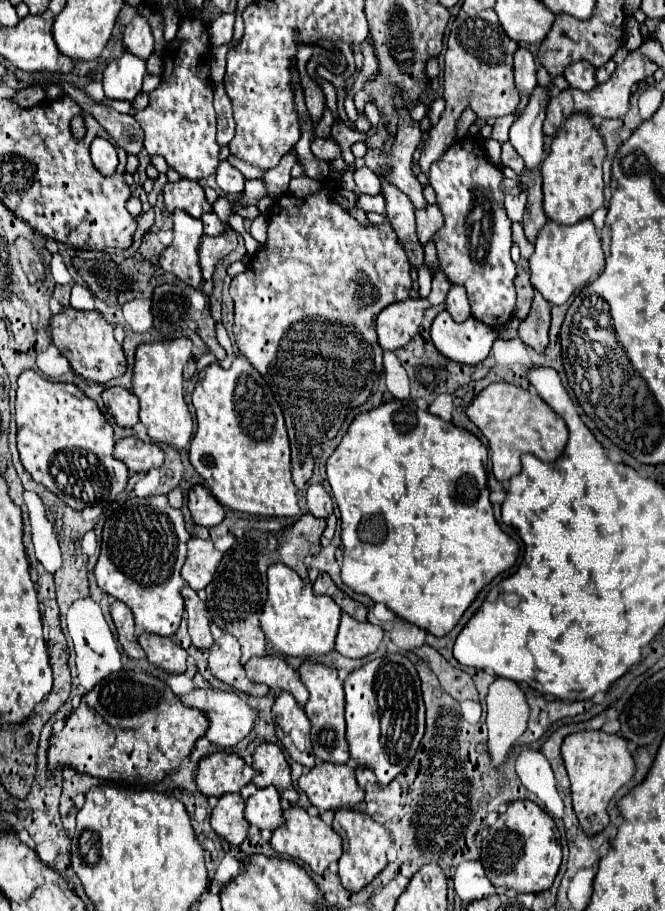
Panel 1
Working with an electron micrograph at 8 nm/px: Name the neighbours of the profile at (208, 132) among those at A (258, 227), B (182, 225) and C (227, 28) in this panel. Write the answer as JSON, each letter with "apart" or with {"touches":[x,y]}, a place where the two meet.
{"A":"apart","B":"apart","C":{"touches":[208,36]}}

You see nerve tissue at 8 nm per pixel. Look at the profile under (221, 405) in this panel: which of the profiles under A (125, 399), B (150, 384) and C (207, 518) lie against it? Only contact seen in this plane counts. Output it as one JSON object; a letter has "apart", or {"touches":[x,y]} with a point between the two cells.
{"A":"apart","B":{"touches":[192,437]},"C":{"touches":[214,497]}}

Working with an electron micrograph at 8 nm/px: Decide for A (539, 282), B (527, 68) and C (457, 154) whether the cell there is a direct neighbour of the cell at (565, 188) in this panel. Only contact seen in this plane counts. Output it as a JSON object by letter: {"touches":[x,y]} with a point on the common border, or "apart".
{"A":{"touches":[569,224]},"B":"apart","C":"apart"}

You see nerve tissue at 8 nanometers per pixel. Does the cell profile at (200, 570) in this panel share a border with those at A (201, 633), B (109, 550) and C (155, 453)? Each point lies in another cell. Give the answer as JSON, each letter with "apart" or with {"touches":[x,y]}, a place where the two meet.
{"A":{"touches":[191,587]},"B":{"touches":[184,561]},"C":"apart"}

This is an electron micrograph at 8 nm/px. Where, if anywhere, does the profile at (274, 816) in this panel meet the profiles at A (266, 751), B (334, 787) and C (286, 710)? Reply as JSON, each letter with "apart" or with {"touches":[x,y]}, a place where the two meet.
{"A":{"touches":[275,789]},"B":"apart","C":"apart"}

